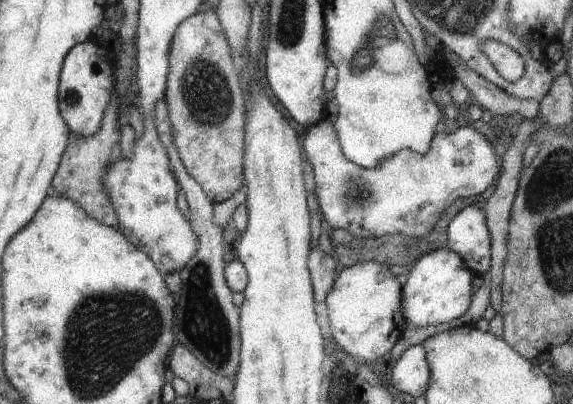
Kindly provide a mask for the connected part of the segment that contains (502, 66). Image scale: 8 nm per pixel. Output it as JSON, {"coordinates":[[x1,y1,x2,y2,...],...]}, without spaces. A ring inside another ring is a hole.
{"coordinates":[[485,40,481,44,480,52,492,62,496,71,509,82,519,80,525,72,525,63,522,57,512,48,494,40]]}

